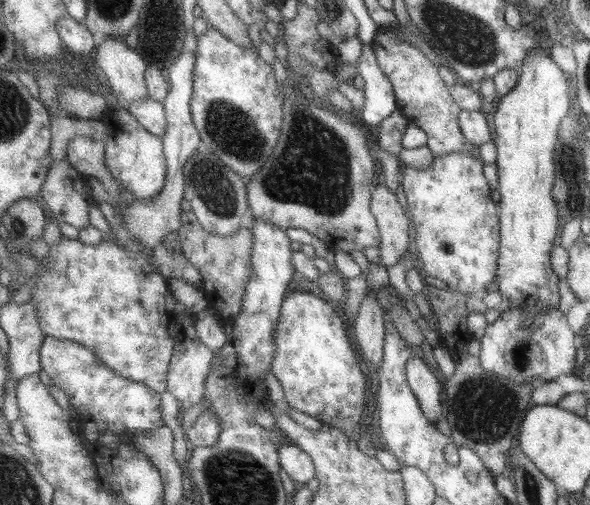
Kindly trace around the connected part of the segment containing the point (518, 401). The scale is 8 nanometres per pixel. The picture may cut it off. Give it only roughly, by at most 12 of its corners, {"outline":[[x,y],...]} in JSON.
{"outline":[[453,355],[449,437],[499,476],[531,405],[529,383]]}

